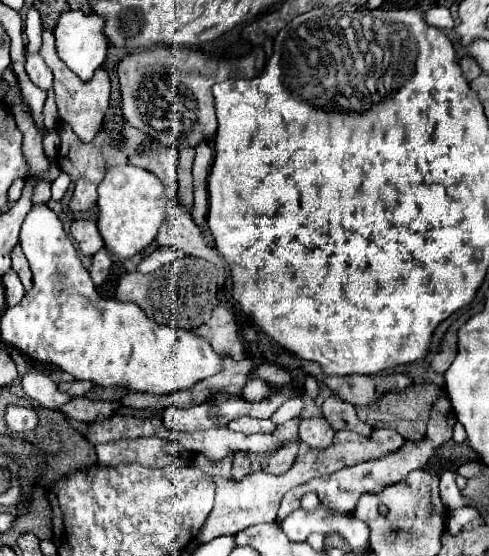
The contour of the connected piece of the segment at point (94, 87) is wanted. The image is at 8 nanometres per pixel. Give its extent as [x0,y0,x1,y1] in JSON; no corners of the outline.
[41,29,111,143]

